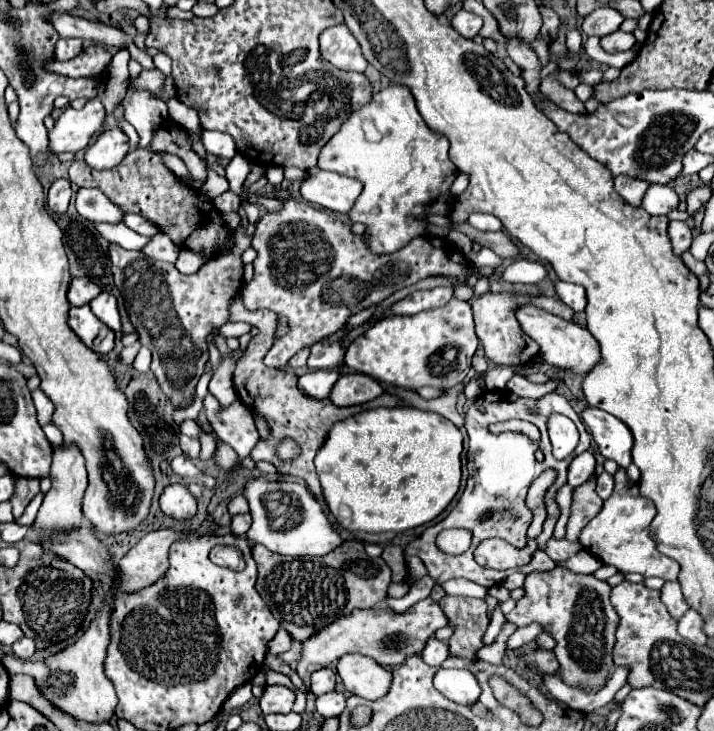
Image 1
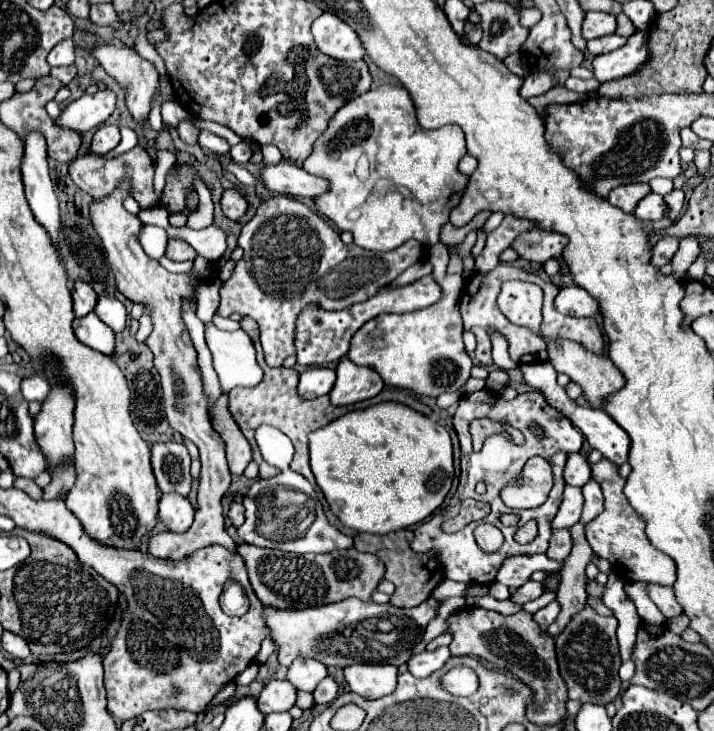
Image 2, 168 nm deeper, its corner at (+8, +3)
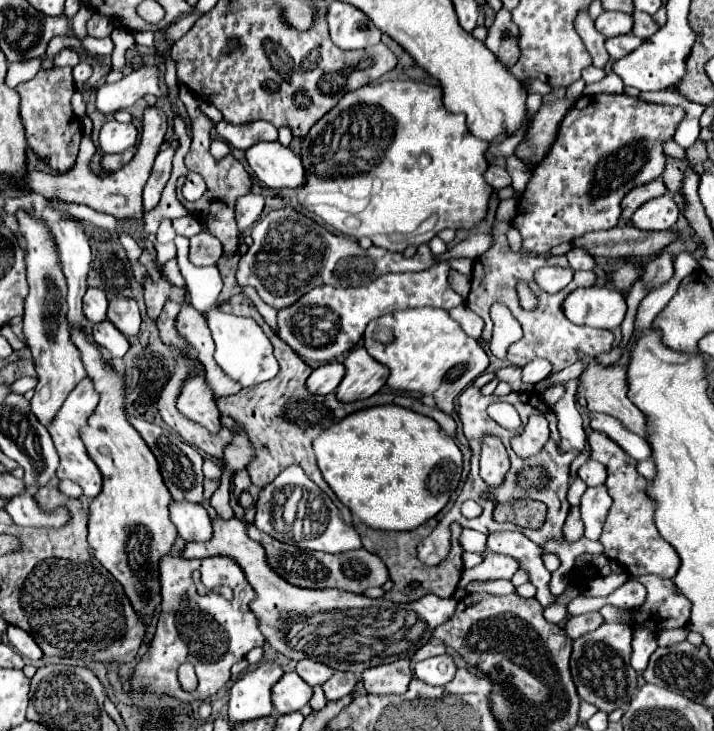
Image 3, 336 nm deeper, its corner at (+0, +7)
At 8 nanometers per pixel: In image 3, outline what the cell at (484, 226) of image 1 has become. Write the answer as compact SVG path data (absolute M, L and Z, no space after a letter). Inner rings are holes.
M441 261L427 271L417 273L387 273L373 279L361 287L333 287L333 285L319 285L307 295L303 295L297 303L283 307L277 311L277 333L279 337L301 357L317 363L327 363L341 353L349 351L359 343L363 331L369 321L379 319L387 313L395 313L401 309L415 309L415 307L437 307L437 309L453 309L461 305L465 299L457 295L447 285L449 265ZM329 311L337 315L337 319L329 317Z

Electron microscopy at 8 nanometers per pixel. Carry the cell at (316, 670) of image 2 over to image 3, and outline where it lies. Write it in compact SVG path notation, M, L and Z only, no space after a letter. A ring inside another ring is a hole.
M303 659L297 663L297 673L305 683L315 687L315 685L323 685L335 671L331 671L331 667L317 663L313 659Z

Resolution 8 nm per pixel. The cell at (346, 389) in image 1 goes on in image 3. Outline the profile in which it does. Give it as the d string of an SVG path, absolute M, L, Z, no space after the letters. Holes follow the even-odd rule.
M365 347L353 349L345 359L345 377L337 387L337 399L343 403L353 403L367 399L377 393L387 381L387 367L377 363Z

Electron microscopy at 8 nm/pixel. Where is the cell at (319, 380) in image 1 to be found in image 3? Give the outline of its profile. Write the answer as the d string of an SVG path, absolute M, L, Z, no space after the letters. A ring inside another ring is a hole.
M325 363L317 369L307 379L307 389L315 395L327 395L337 389L345 375L345 367L341 363Z

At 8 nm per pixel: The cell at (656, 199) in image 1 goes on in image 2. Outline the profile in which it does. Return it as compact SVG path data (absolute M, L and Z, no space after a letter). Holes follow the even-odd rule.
M649 193L635 207L635 215L641 221L657 221L657 219L663 217L663 209L665 209L663 197L657 195L657 193Z

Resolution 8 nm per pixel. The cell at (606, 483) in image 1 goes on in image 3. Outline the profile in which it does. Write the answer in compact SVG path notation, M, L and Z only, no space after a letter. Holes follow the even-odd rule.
M605 485L591 487L581 497L581 521L585 525L585 537L597 541L601 535L603 519L611 507L611 497L605 489Z

